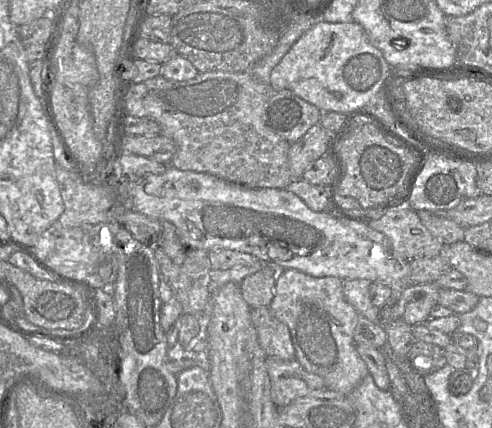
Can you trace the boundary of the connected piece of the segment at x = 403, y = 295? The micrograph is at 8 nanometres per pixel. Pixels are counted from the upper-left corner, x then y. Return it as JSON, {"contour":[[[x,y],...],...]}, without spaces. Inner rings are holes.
{"contour":[[[434,282],[401,288],[398,319],[410,326],[427,322],[431,309],[438,304],[439,292]]]}

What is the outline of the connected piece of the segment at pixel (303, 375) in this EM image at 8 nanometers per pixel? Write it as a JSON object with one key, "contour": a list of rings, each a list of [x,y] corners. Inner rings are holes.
{"contour":[[[267,357],[266,368],[271,383],[271,399],[277,407],[287,406],[313,390],[326,388],[320,376],[306,371],[295,358]]]}

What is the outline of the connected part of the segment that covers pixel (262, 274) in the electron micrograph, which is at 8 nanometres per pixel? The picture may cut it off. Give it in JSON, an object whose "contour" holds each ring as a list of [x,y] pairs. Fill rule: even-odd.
{"contour":[[[276,264],[262,268],[243,279],[239,284],[245,302],[252,308],[270,305],[274,297],[275,282],[284,269]]]}

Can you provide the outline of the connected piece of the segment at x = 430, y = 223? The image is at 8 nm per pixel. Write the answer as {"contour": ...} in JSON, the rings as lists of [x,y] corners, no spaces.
{"contour":[[[420,210],[417,214],[425,228],[444,245],[464,240],[465,228],[451,220],[447,211]]]}

